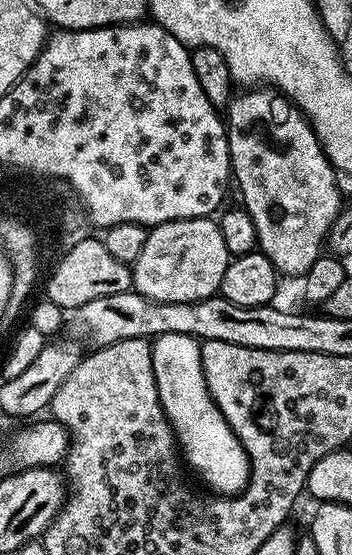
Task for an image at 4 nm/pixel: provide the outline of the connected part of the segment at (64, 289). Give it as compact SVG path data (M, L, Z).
M91 238L78 243L69 253L61 255L56 269L48 276L46 298L63 310L78 310L86 302L98 298L110 298L110 294L122 294L133 291L132 269L129 265L118 262L110 250L106 250L103 239Z

